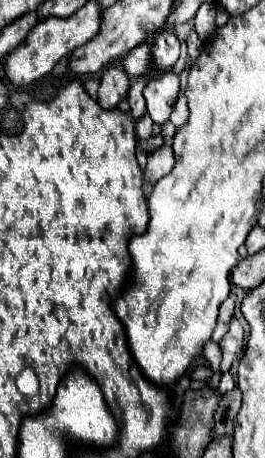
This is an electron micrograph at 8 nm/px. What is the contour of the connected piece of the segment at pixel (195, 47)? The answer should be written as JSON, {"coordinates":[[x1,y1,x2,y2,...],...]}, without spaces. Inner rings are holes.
{"coordinates":[[191,30,189,38,187,38,187,48,189,48,189,64,191,64,193,60,197,60,199,52,201,52,201,48,203,48,203,42,199,40,199,36,197,36,195,30]]}

